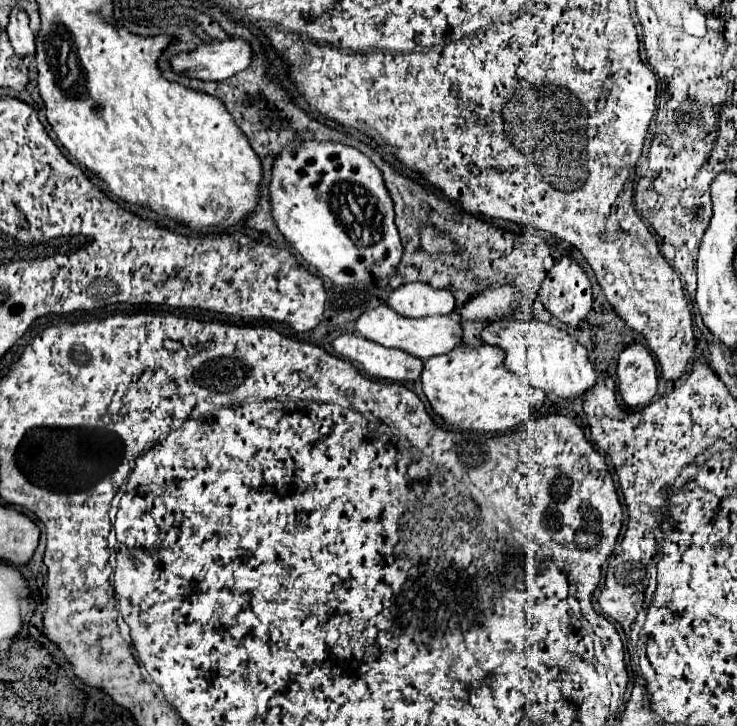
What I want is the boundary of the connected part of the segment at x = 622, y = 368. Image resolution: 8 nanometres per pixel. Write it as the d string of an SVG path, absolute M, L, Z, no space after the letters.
M638 342L626 346L618 358L618 390L626 406L640 408L650 404L658 388L658 368L650 350Z

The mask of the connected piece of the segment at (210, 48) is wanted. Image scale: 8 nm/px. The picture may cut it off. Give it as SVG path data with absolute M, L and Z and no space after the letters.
M242 38L214 42L172 58L172 68L198 80L226 80L252 64L252 46Z

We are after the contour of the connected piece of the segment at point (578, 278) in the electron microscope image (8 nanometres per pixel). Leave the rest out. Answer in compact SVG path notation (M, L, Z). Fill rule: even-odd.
M570 256L556 260L540 288L540 302L558 320L580 326L592 310L588 274Z

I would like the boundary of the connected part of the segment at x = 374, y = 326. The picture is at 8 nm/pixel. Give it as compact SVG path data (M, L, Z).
M382 304L374 310L362 312L360 318L356 320L356 334L366 340L372 340L376 344L382 344L382 346L390 346L390 348L398 346L404 352L408 352L420 360L428 360L432 356L446 354L462 342L462 326L460 326L460 322L452 320L450 316L426 316L426 318L414 320L414 318L404 318L404 316L396 314L386 304Z

